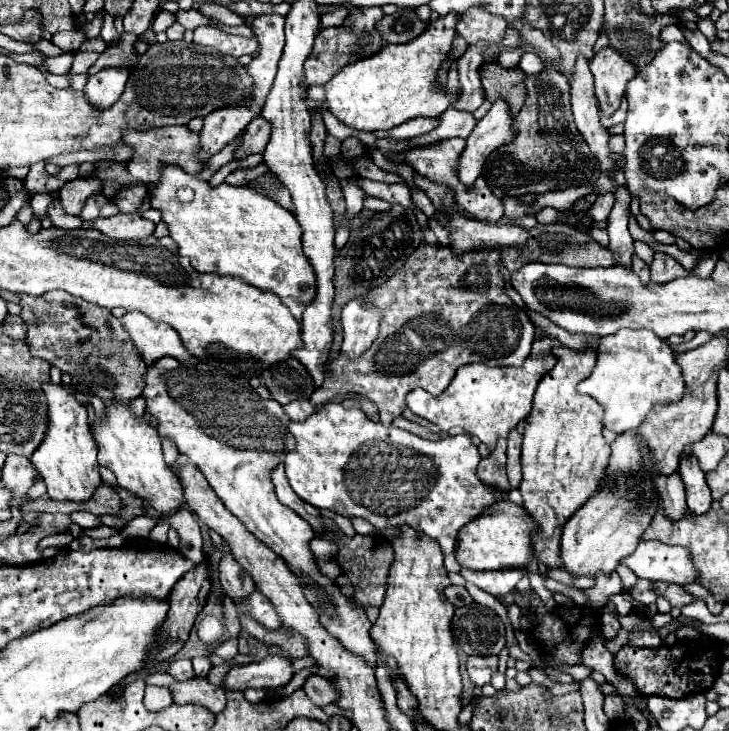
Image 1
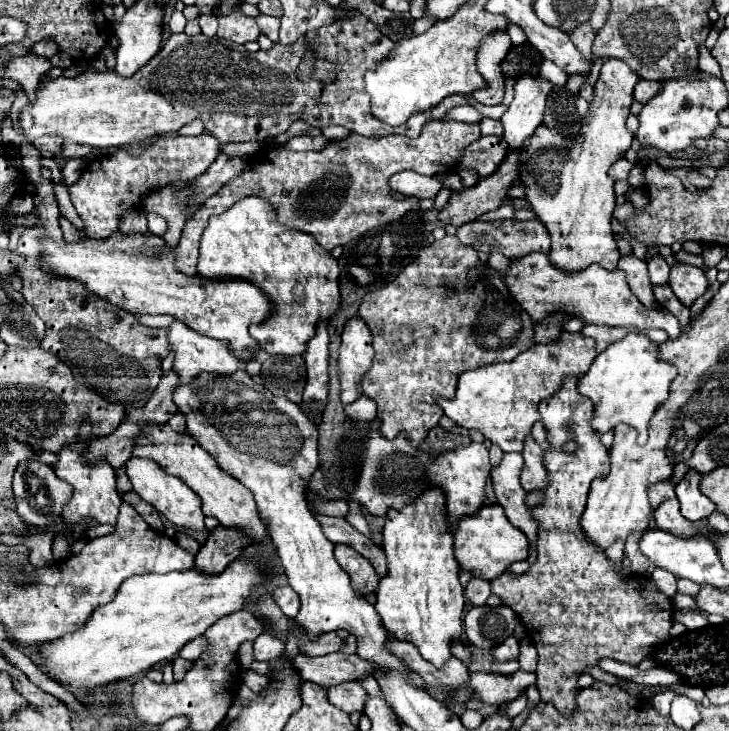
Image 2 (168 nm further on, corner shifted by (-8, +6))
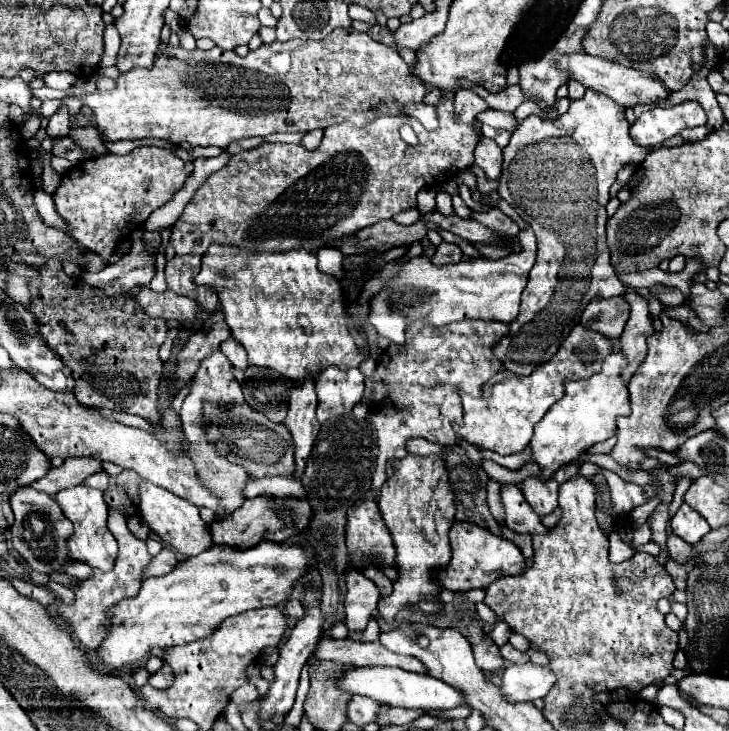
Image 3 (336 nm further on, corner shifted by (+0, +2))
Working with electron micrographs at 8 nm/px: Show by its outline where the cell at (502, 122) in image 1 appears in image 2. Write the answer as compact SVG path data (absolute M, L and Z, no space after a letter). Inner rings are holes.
M524 75L516 81L514 89L514 101L500 121L504 125L504 139L508 141L510 149L522 149L526 139L542 123L546 99L554 85L542 77Z

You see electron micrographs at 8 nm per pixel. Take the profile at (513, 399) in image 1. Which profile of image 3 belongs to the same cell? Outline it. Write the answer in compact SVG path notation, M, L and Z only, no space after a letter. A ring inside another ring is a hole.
M576 325L560 345L558 353L548 363L538 365L530 375L516 375L502 369L486 383L486 387L482 387L480 397L458 393L464 405L464 423L454 423L456 435L466 439L470 445L496 451L500 455L520 453L530 443L536 423L564 395L564 381L588 379L592 373L598 373L608 353L612 353L612 341L608 337Z

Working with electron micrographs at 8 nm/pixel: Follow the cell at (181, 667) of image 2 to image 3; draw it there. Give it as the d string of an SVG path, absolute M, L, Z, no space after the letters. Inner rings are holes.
M164 663L162 669L150 677L148 683L150 683L152 687L156 687L156 689L168 689L168 687L172 685L172 681L174 681L174 673L172 673L172 669L168 667L168 663Z

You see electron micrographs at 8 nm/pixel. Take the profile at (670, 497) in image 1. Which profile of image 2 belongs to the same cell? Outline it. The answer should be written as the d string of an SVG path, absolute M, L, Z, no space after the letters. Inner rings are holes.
M668 499L668 501L664 501L664 503L654 511L654 517L656 517L656 523L658 523L658 529L660 529L660 531L672 533L674 537L680 537L680 539L694 537L694 533L700 531L700 525L698 525L698 523L686 521L686 519L680 515L678 499Z

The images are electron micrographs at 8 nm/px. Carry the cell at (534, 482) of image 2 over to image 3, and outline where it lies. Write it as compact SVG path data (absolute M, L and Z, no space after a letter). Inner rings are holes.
M528 477L522 481L524 499L538 515L546 515L554 511L558 505L558 483L556 481L540 481L538 477Z

